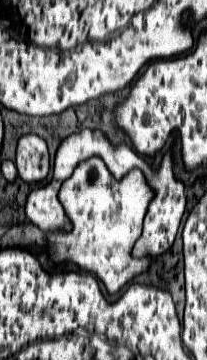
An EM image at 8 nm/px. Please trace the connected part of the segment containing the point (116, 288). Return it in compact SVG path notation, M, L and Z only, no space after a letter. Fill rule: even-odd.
M89 157L87 161L81 161L73 175L59 189L59 201L63 203L65 215L71 223L71 231L57 229L45 233L45 253L49 263L73 263L103 281L109 295L119 293L129 281L149 271L149 267L155 263L155 257L151 255L131 255L131 249L141 235L141 223L153 197L155 191L149 187L141 169L133 169L123 179L115 179L101 157ZM97 205L105 205L105 211L99 209L97 213Z

